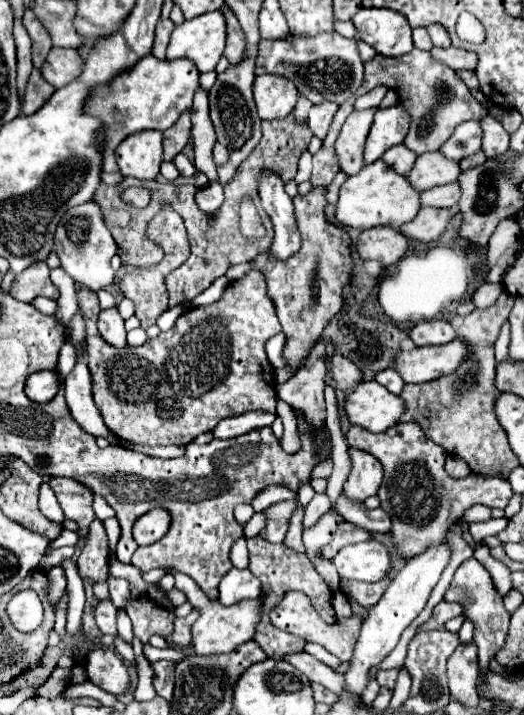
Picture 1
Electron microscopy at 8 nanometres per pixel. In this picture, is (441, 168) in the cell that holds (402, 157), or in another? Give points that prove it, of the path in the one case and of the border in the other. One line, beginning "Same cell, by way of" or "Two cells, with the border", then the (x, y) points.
Two cells, with the border (406, 176), (410, 173), (412, 166), (414, 166), (414, 162), (416, 161), (417, 156)

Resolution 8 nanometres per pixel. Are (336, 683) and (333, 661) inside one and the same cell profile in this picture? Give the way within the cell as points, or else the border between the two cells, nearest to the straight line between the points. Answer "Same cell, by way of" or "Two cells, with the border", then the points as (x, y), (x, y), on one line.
Two cells, with the border (303, 651), (334, 669)

